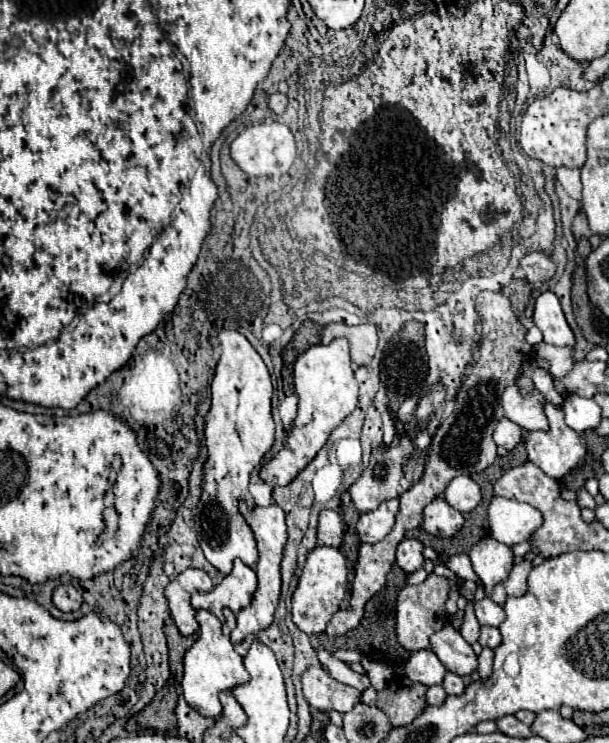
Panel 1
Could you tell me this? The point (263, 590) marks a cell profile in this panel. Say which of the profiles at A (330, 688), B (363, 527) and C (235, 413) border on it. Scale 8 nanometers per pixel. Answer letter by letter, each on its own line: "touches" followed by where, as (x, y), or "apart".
A: apart
B: apart
C: touches (253, 534)

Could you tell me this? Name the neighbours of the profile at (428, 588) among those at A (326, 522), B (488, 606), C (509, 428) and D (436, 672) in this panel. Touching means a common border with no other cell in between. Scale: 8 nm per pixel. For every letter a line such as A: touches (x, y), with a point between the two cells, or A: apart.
A: apart
B: apart
C: apart
D: touches (420, 650)

